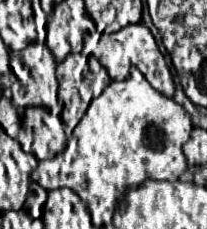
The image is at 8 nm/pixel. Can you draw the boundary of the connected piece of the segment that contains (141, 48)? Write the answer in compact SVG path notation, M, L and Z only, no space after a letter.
M143 23L127 25L127 27L119 29L119 31L115 31L115 33L103 33L98 49L93 55L101 61L101 65L107 69L107 73L115 81L127 79L129 77L129 67L135 65L159 93L163 93L165 97L173 97L173 93L175 93L175 83L173 83L171 71L167 67L167 61L161 55L151 31Z

